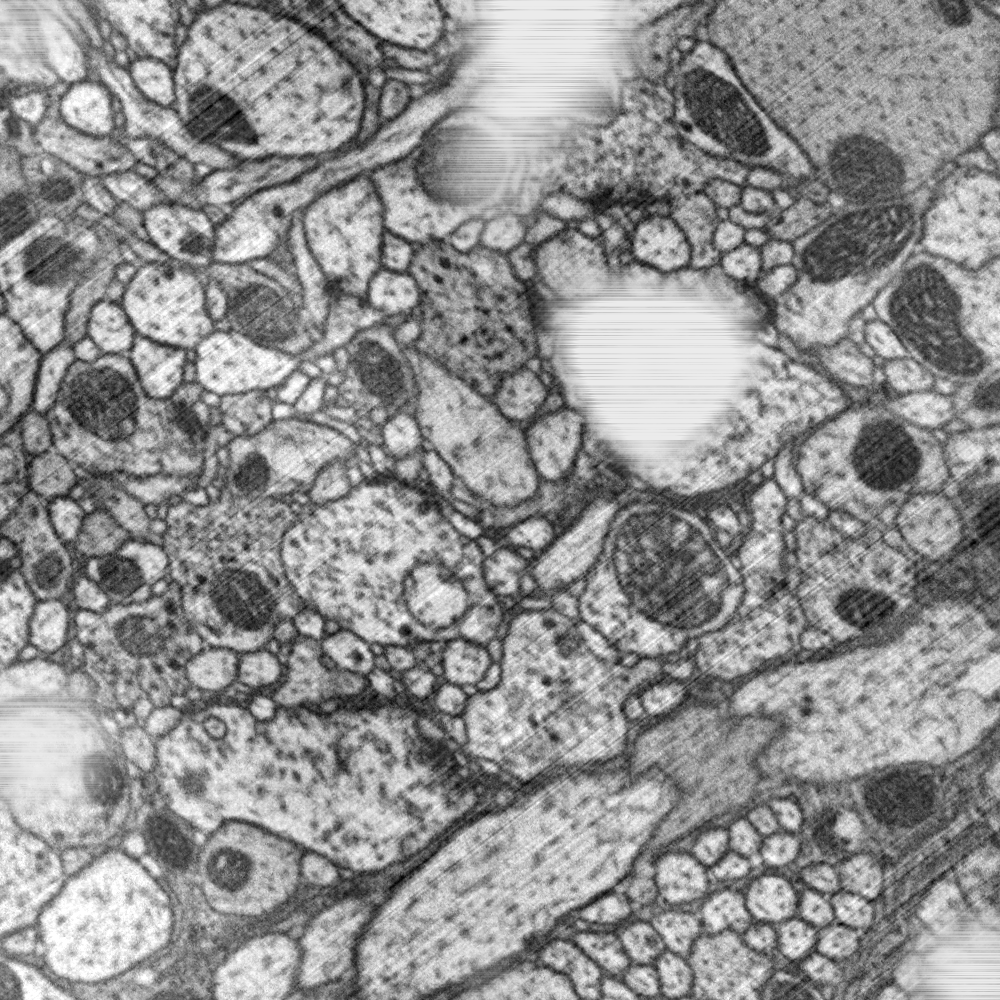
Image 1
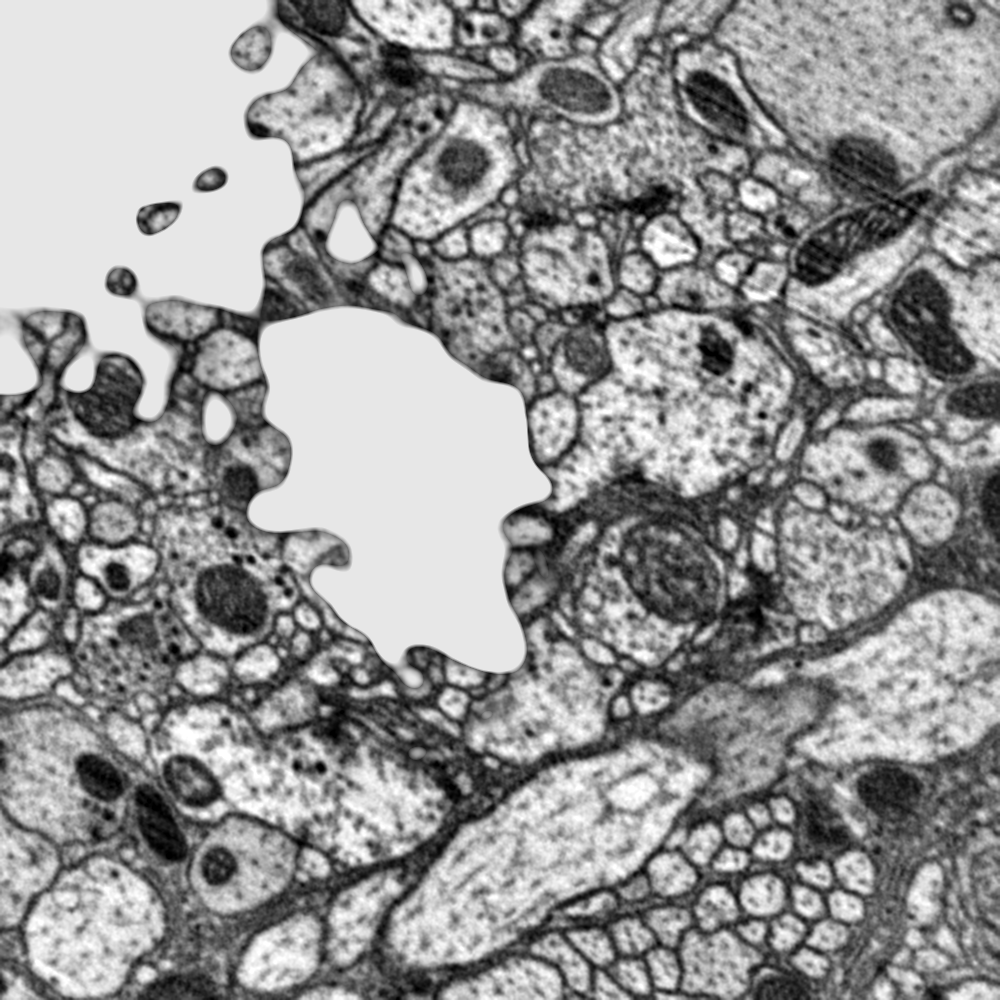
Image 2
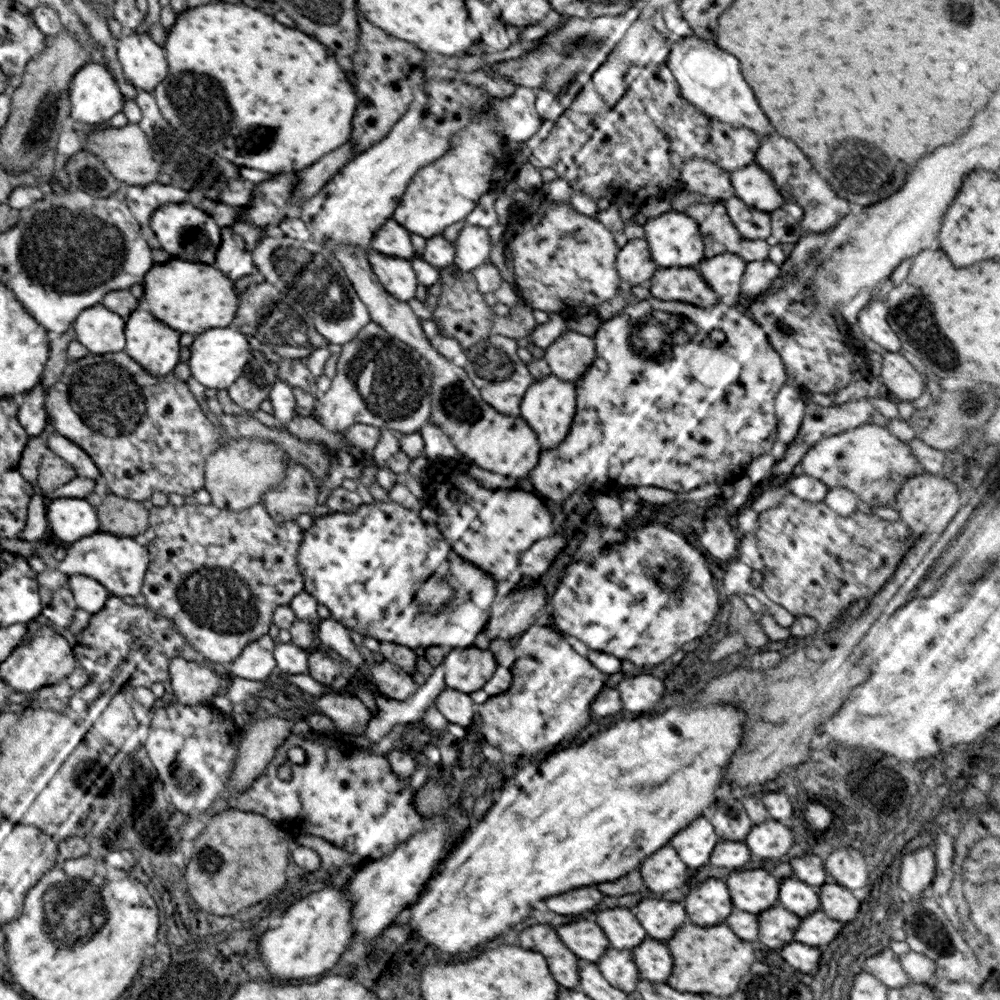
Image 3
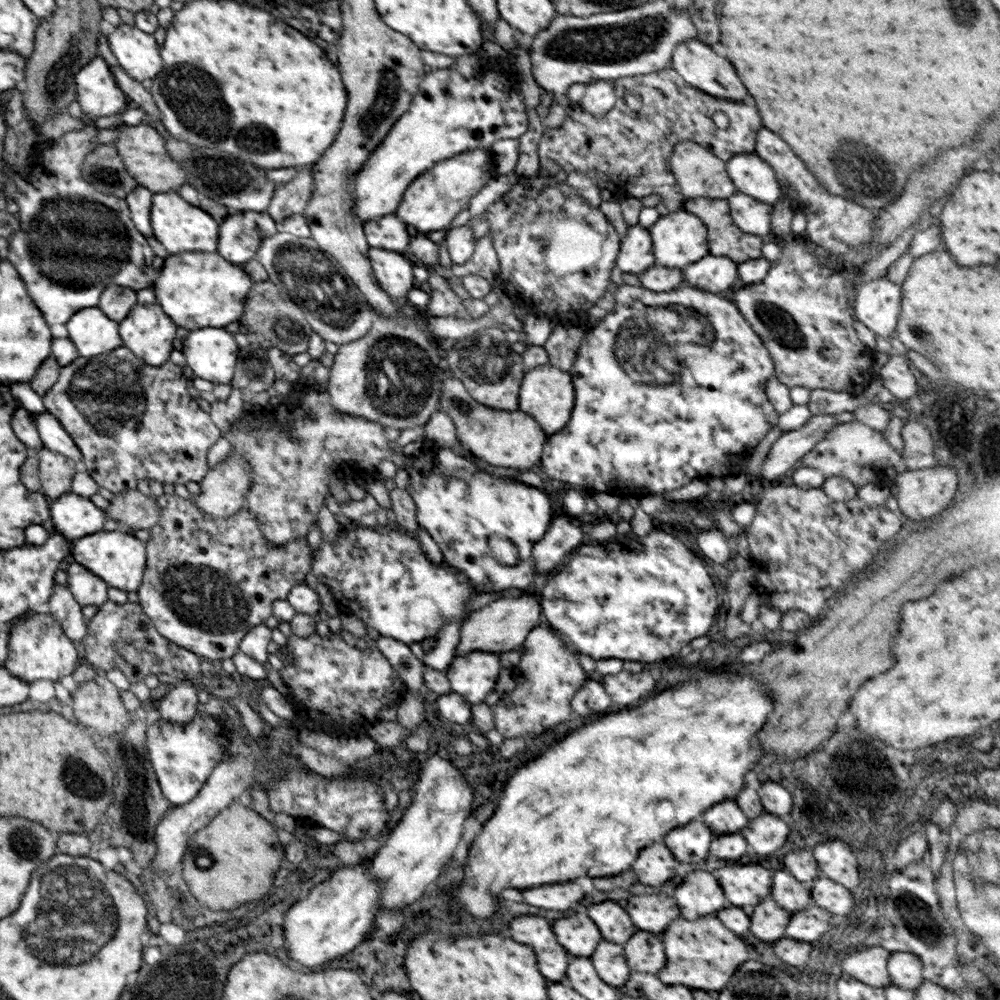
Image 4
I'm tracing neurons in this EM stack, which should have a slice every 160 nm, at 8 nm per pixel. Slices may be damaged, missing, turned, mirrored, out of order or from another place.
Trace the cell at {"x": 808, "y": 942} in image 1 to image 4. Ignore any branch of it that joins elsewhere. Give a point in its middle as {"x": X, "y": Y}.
{"x": 769, "y": 923}

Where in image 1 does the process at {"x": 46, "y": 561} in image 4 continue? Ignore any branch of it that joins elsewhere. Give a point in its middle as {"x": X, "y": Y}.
{"x": 9, "y": 605}

